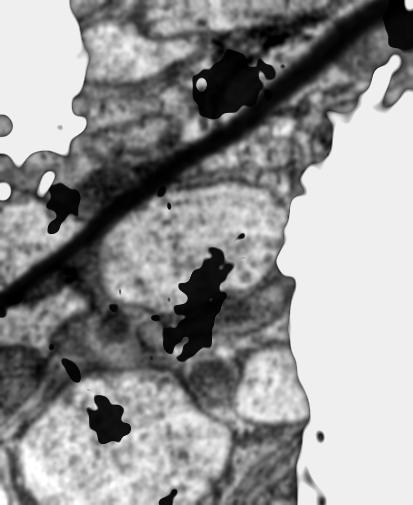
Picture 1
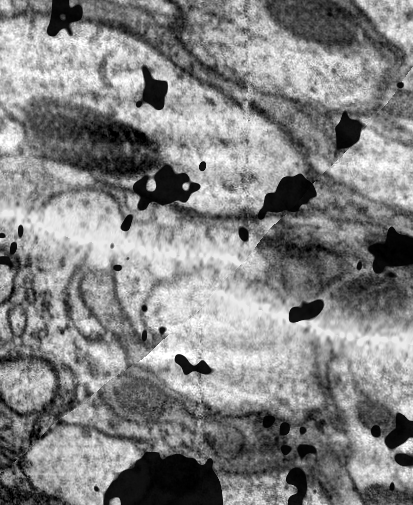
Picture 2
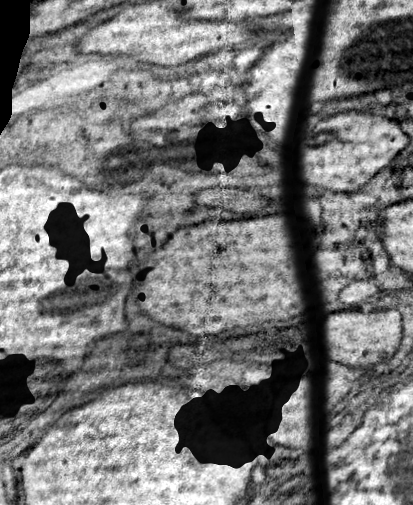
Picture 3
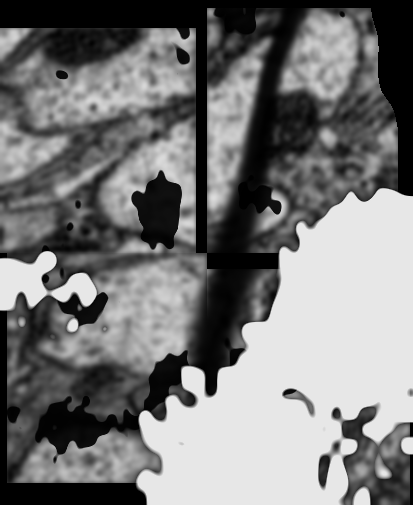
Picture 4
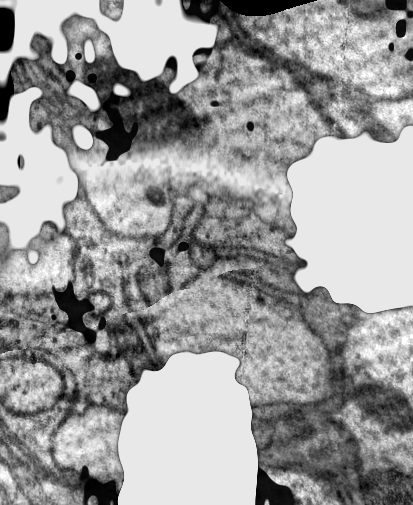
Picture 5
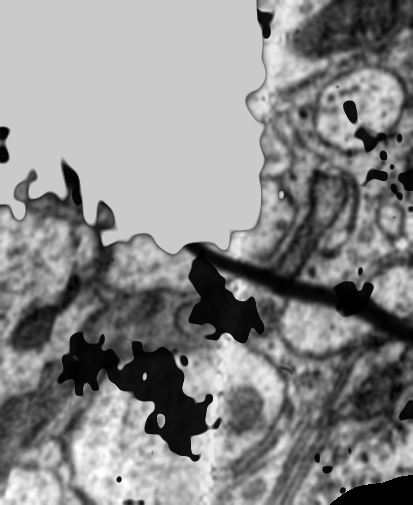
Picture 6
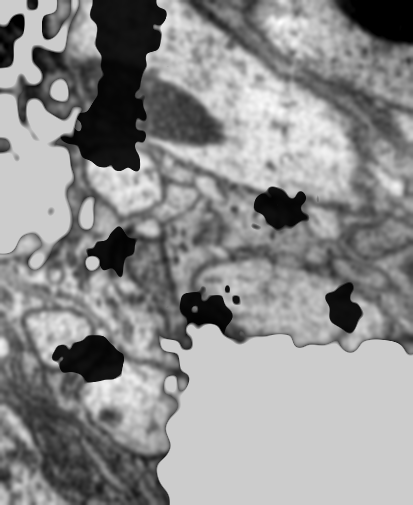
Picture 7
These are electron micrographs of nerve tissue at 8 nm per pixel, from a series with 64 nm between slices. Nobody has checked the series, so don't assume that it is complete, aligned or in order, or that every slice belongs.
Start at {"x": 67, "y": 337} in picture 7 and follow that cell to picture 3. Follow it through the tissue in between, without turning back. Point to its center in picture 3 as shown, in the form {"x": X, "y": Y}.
{"x": 358, "y": 339}

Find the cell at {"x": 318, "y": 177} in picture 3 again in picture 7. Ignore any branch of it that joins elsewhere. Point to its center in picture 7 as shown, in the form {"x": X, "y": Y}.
{"x": 128, "y": 179}

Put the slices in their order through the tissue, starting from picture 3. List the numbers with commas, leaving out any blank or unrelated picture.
3, 1, 5, 6, 4, 2, 7

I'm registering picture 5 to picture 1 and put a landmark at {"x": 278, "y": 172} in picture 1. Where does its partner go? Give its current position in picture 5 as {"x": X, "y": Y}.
{"x": 198, "y": 239}

